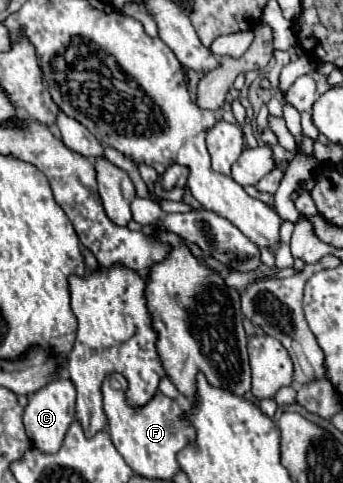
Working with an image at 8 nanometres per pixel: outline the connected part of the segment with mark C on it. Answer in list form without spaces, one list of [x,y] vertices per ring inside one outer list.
[[[55,379],[45,387],[41,387],[37,393],[31,393],[23,413],[23,425],[27,437],[37,449],[45,453],[55,453],[61,447],[67,427],[71,425],[73,419],[75,419],[75,389],[73,389],[73,381],[69,379]]]

